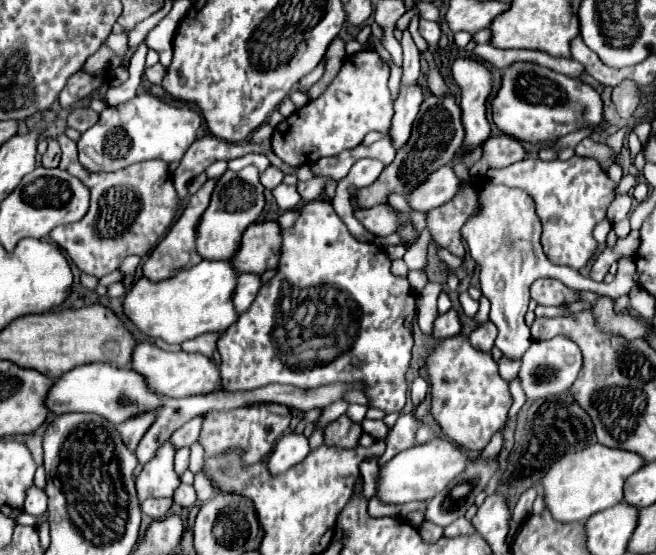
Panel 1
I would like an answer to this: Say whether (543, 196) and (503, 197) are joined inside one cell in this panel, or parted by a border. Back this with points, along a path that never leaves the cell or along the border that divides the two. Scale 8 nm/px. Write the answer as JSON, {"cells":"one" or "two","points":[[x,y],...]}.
{"cells":"two","points":[[484,180],[492,184],[505,184],[509,187],[522,188],[522,190],[528,192],[536,203],[537,215],[540,217],[541,224]]}

